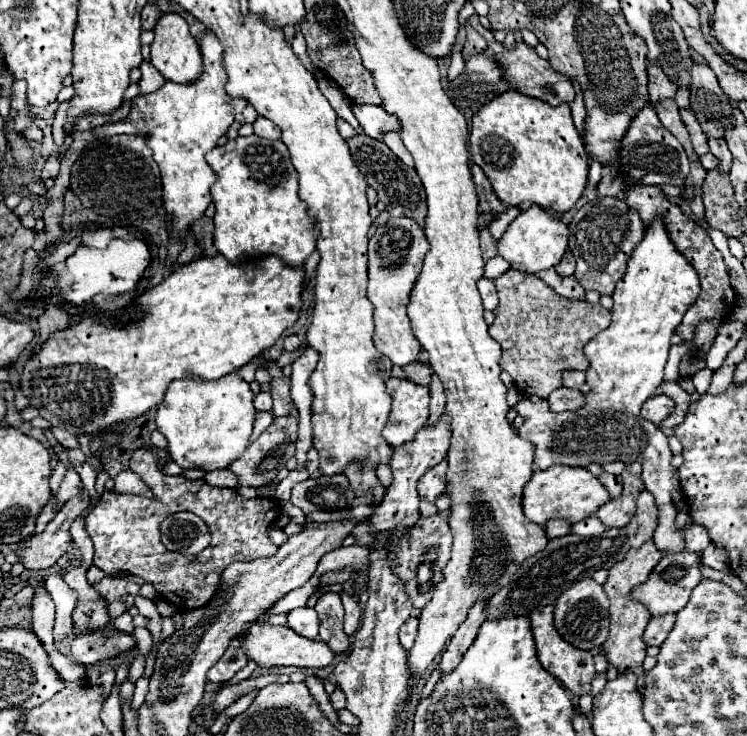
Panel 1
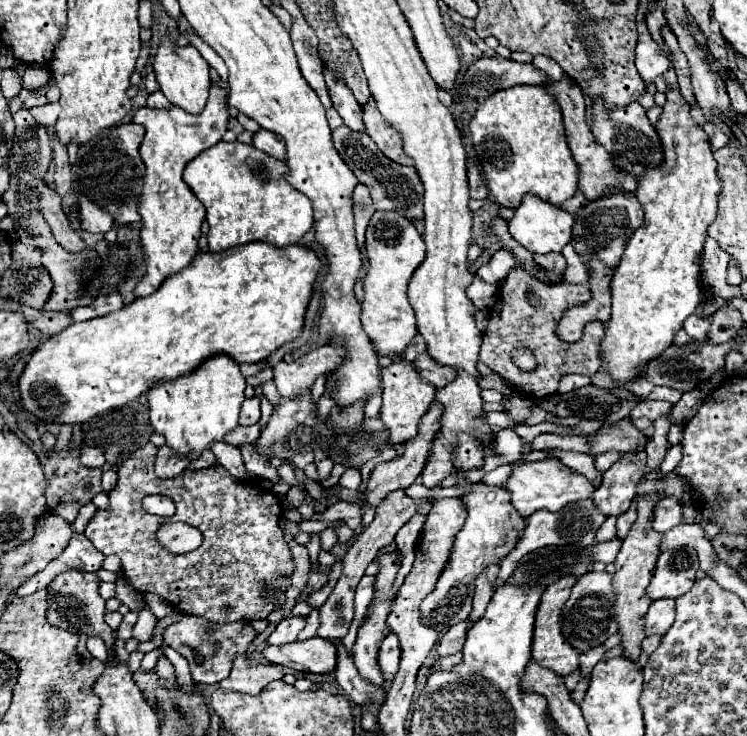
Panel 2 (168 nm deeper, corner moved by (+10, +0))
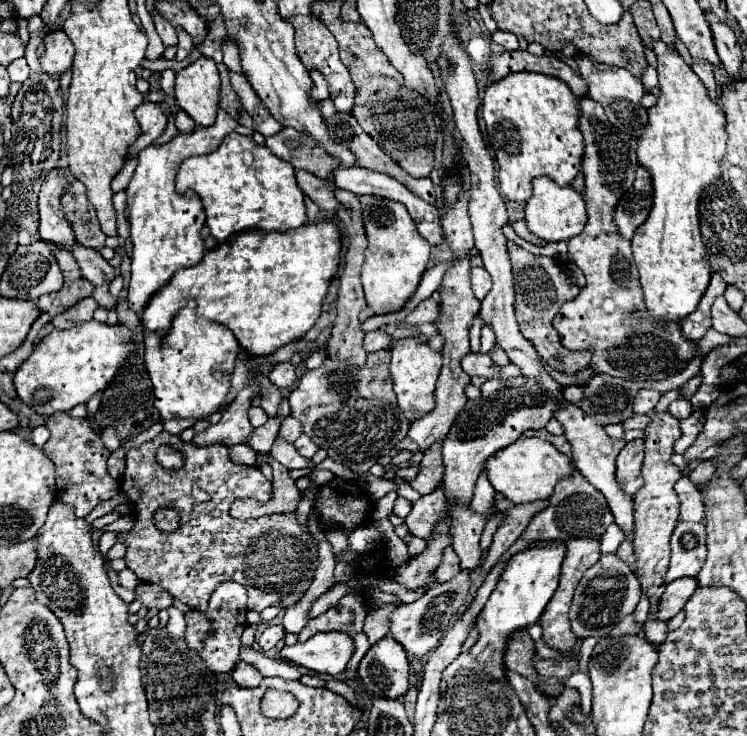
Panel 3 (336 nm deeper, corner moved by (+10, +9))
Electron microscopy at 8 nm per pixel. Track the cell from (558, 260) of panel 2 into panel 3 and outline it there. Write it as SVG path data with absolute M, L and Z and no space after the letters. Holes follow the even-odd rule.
M515 221L515 223L513 223L513 229L515 229L515 233L517 233L519 237L523 237L525 241L529 241L529 243L533 243L533 245L537 245L537 247L543 247L543 245L545 245L545 241L537 239L537 237L527 229L525 221Z

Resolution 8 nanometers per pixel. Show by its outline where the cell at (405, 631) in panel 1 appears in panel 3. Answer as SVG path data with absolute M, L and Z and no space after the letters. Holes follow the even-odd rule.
M383 637L361 659L357 669L365 687L379 697L395 699L407 693L409 687L409 663L403 645L397 645L393 637Z

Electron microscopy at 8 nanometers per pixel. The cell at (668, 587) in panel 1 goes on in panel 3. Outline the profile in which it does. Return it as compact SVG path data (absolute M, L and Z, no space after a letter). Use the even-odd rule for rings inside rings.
M679 523L671 537L671 561L665 573L665 581L671 583L681 577L697 577L705 557L705 525Z

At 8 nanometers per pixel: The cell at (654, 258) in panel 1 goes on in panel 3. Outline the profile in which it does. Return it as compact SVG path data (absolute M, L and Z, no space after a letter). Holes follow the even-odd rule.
M653 41L653 51L659 61L657 73L661 95L657 105L649 109L649 123L645 127L645 133L637 139L637 159L649 171L653 183L653 207L645 223L637 227L633 235L633 261L639 271L639 283L643 289L647 313L651 313L655 321L681 323L681 319L697 309L711 277L709 249L701 237L699 225L699 199L703 189L711 185L713 179L721 173L721 161L727 149L727 135L723 131L725 115L719 105L709 101L705 85L685 65L677 51L667 49L663 41Z

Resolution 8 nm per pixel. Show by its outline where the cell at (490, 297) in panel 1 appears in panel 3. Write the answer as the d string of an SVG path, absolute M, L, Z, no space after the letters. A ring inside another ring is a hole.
M471 267L471 289L477 299L483 299L491 289L491 277L483 267Z

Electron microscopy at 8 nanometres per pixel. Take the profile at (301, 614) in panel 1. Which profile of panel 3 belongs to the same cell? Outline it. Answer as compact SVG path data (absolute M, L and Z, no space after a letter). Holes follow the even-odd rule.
M269 625L269 627L261 633L261 637L257 639L257 643L259 643L259 647L261 647L263 651L271 651L277 643L281 643L283 635L285 635L285 627L283 627L283 625Z

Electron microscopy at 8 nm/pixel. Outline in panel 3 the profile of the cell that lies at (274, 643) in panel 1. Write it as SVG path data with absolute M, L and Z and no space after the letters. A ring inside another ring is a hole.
M317 633L305 643L281 647L279 655L287 661L303 665L315 673L327 673L331 677L345 671L355 651L353 639L347 633Z

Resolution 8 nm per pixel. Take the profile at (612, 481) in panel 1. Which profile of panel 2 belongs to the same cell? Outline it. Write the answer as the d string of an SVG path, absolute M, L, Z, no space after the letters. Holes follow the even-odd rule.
M549 450L555 458L559 458L565 466L569 466L571 470L587 476L591 482L601 482L601 472L595 468L595 460L589 454L581 454L581 452L563 452L563 450Z

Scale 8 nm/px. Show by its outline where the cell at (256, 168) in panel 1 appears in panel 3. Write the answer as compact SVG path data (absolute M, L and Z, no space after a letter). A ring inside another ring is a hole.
M239 133L225 135L213 153L185 159L177 171L175 185L181 193L191 189L201 197L207 215L205 223L219 243L245 229L287 231L307 223L305 195L295 181L293 165Z

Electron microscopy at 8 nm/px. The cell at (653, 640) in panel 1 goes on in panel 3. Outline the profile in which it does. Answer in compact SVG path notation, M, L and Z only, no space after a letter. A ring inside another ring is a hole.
M685 577L685 579L677 579L665 585L665 593L659 601L659 609L657 609L657 617L661 617L663 621L675 617L683 605L687 603L687 599L693 595L697 587L697 581L693 577Z

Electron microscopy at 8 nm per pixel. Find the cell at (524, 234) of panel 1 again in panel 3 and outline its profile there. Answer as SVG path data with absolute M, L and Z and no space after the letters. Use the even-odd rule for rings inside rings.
M547 177L533 179L533 195L529 197L529 201L525 205L523 221L527 223L531 233L535 233L537 237L541 237L545 241L569 241L571 237L575 237L577 233L583 231L583 225L587 221L583 195L573 191L569 185L559 187Z

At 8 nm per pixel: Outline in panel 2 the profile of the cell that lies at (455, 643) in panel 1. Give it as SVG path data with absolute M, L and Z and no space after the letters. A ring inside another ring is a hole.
M491 564L487 566L485 572L481 572L477 578L475 578L475 598L473 598L473 610L471 610L471 624L475 624L483 614L485 614L485 608L493 596L493 580L497 578L497 570L499 570L499 564Z

